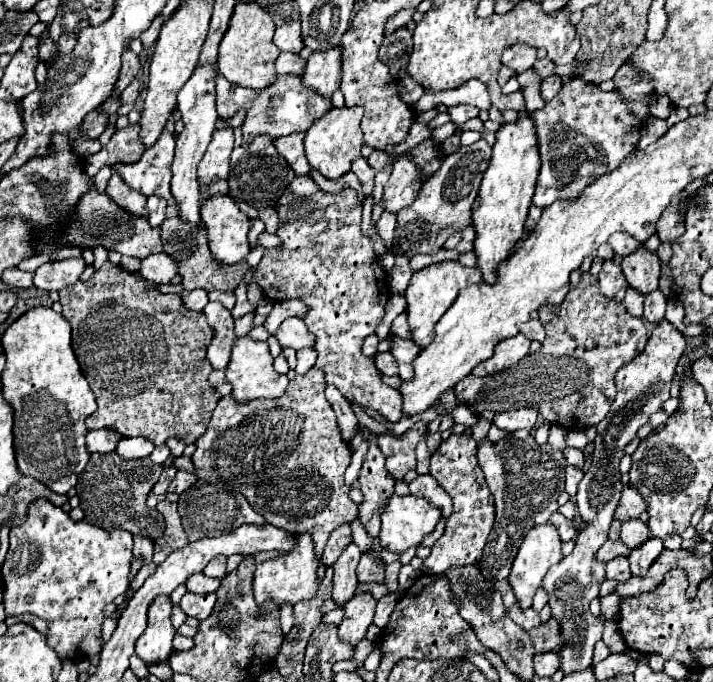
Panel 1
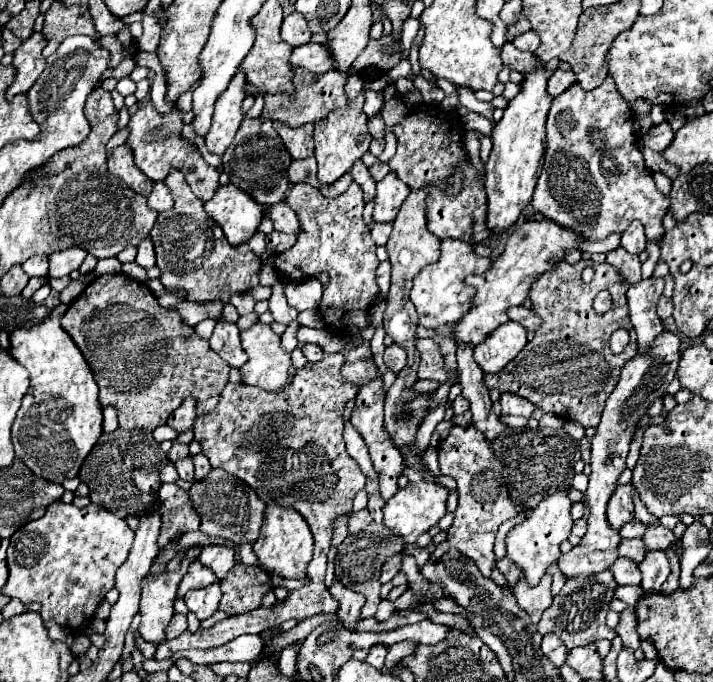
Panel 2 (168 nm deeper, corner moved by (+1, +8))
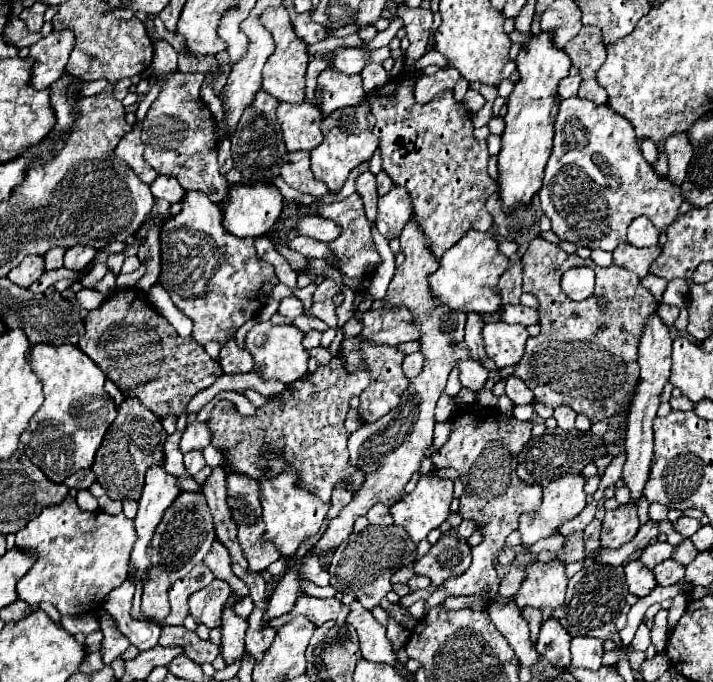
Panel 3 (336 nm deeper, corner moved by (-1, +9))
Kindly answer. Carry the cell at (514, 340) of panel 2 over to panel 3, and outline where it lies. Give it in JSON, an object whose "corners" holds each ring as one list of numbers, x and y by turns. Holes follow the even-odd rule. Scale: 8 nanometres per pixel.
{"corners":[[500,320,486,324,482,336,488,358,494,360,498,368,506,368,520,362,528,340,528,330,522,324,506,324]]}

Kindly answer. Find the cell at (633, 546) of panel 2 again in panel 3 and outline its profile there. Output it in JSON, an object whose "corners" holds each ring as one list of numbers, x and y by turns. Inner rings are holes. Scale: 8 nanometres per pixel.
{"corners":[[668,542,648,544,648,546,642,550,642,554,640,554,640,558,638,558,638,560,640,560,644,566,648,566,648,568,652,570,658,562,662,562,662,560,670,558,672,550,674,550,674,548,672,548]]}

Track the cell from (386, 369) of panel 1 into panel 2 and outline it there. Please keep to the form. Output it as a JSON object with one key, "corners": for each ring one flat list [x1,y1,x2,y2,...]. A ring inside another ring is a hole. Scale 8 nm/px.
{"corners":[[392,345,392,347,386,347,386,351,384,351,384,363,386,363,386,367,394,373,394,375,398,375,402,369,404,369,404,365,406,365,406,349,404,347,400,347,400,345]]}

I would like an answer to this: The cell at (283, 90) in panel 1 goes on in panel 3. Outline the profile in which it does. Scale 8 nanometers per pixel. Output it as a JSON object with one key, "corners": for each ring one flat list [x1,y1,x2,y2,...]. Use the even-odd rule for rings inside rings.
{"corners":[[326,68,318,76,320,102,316,104,322,116,332,114,336,108,356,106,364,98,362,76,360,74,342,74]]}

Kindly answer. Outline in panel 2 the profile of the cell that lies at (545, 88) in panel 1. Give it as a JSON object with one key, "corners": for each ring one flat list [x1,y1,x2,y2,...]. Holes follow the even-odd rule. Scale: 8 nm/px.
{"corners":[[556,69,552,73,552,77,548,79,548,93,552,97,556,95,562,95,568,87,572,87,572,83,576,83,576,75,572,71,562,71,562,69]]}

